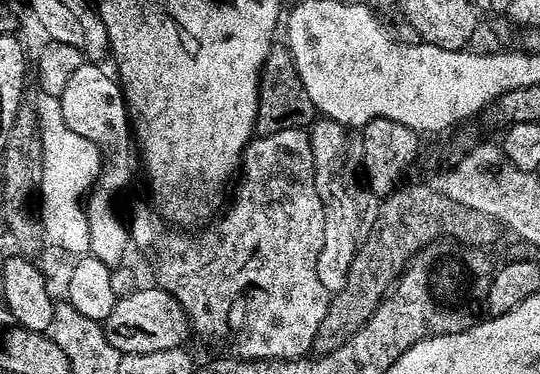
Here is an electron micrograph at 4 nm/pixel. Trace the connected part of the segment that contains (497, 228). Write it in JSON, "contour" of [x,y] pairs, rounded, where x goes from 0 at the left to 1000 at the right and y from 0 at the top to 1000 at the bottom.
{"contour":[[[780,489],[750,497],[737,497],[733,511],[704,535],[700,588],[667,642],[650,698],[650,719],[643,719],[643,751],[635,773],[622,778],[611,797],[606,837],[598,837],[591,880],[583,880],[581,952],[620,944],[628,922],[657,901],[661,882],[680,869],[694,826],[750,727],[750,711],[770,671],[781,671],[791,655],[822,639],[863,650],[869,660],[906,666],[931,626],[931,607],[919,588],[894,570],[880,570],[880,559],[865,559],[865,548],[835,537],[835,527],[820,527],[820,516],[804,511],[800,497],[787,492],[785,500]]]}

